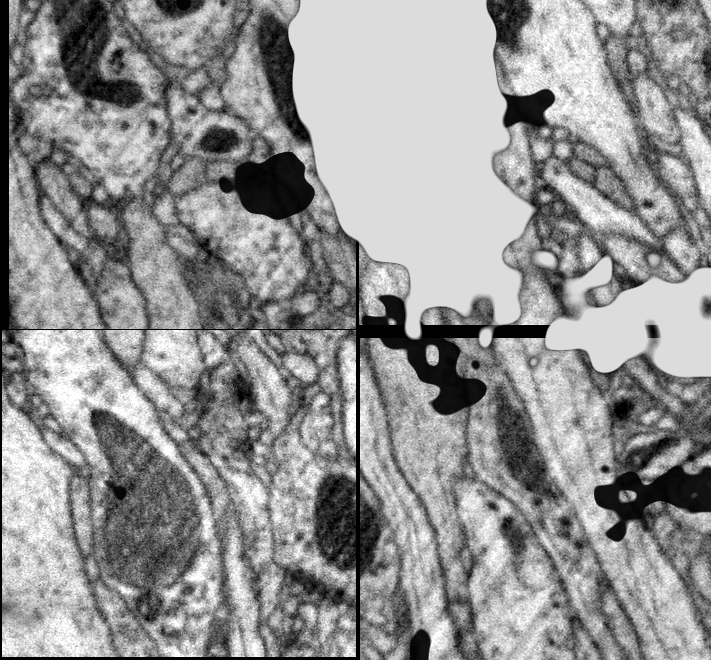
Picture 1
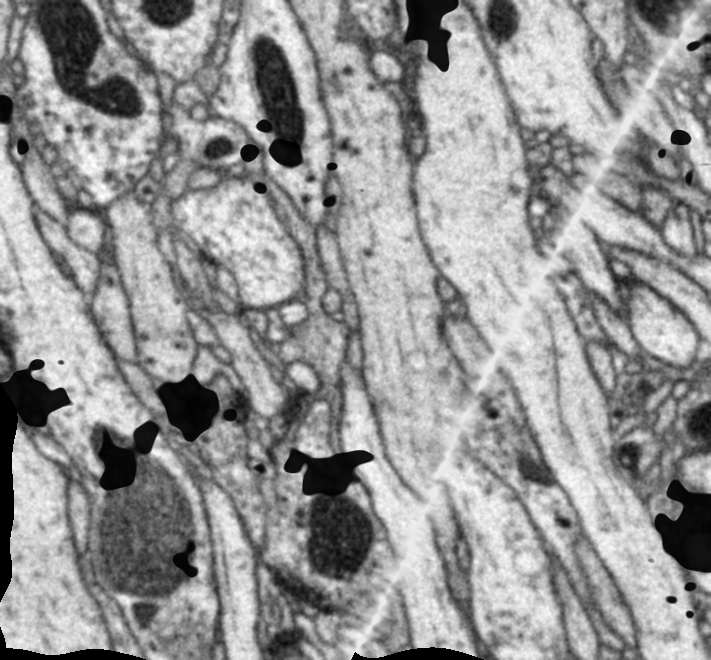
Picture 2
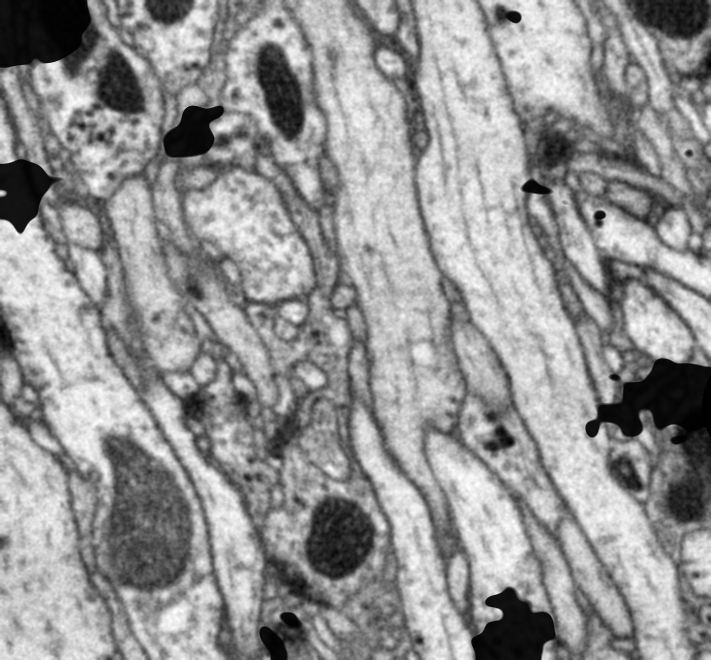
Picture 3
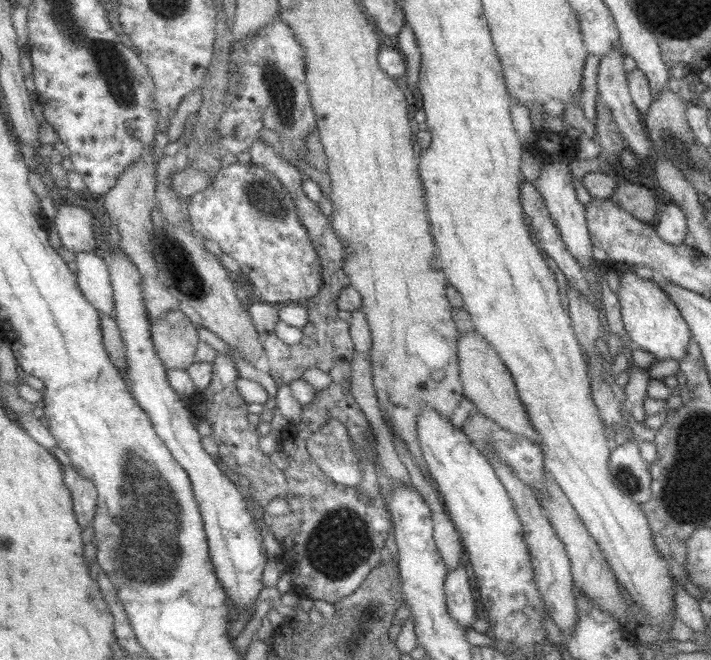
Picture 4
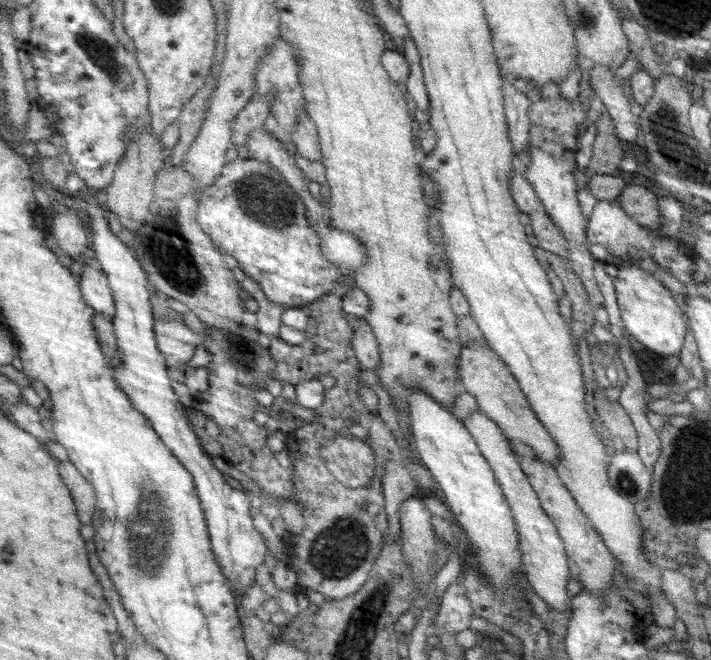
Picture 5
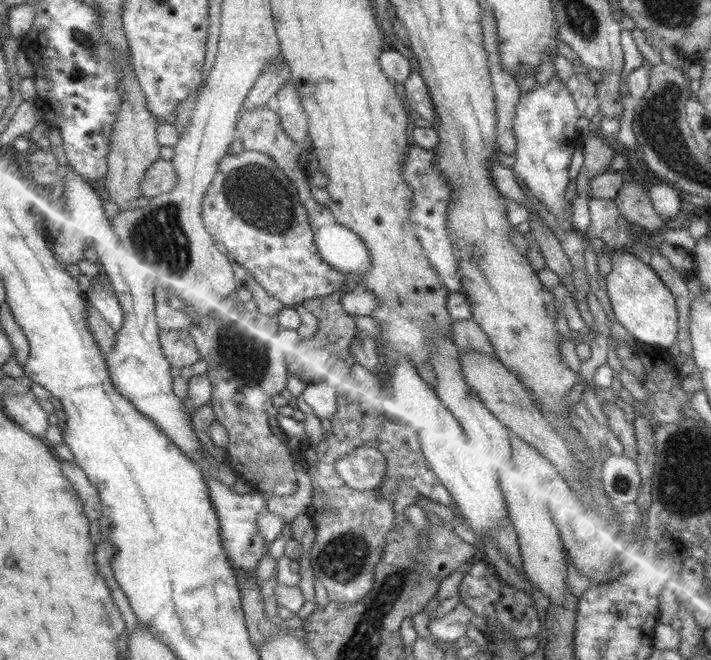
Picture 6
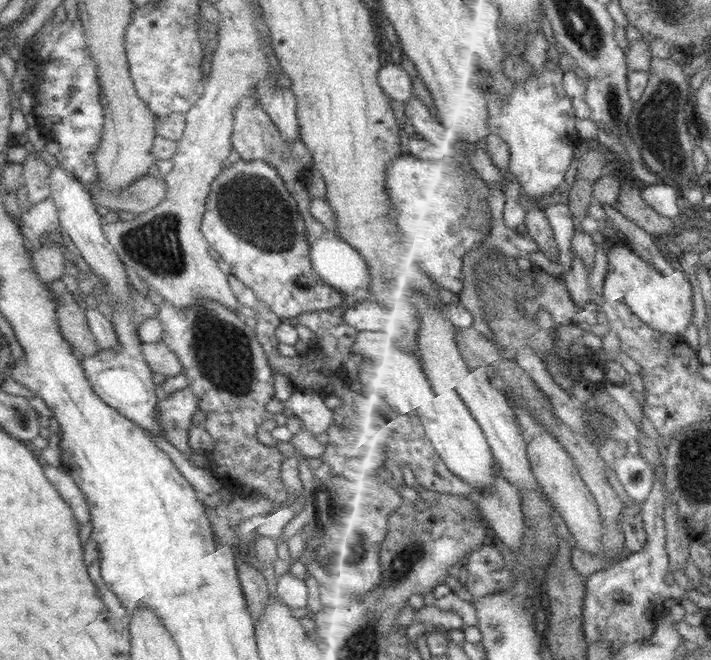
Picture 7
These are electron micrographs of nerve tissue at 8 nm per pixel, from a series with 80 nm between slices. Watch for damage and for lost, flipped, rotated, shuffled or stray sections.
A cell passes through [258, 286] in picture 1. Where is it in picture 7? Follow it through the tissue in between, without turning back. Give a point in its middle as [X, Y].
[253, 223]

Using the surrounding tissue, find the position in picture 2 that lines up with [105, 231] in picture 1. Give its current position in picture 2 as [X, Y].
[94, 237]

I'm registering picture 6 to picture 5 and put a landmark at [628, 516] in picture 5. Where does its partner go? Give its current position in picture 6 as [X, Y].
[623, 513]

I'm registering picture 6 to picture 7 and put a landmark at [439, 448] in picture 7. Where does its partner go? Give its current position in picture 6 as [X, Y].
[435, 462]

